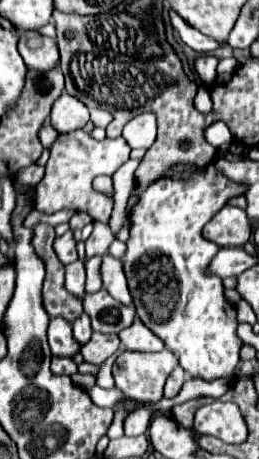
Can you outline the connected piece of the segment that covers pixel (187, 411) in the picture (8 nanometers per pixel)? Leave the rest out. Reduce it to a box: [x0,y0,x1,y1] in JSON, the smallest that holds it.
[171,397,211,427]

